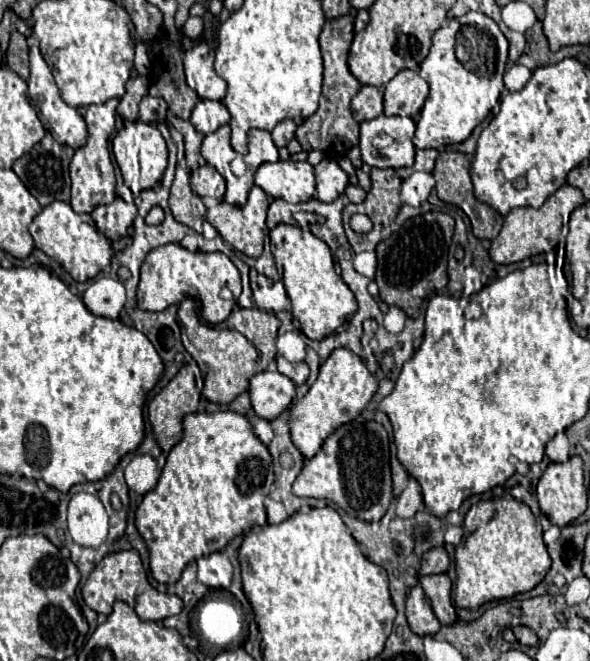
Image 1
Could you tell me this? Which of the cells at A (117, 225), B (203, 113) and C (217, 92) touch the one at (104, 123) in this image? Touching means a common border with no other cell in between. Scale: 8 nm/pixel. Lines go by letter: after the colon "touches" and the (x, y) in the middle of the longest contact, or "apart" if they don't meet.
A: touches (103, 204)
B: apart
C: apart

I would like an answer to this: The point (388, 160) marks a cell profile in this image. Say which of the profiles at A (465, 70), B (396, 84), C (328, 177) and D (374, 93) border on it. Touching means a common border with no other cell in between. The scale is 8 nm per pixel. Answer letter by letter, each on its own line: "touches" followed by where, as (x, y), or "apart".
A: touches (413, 135)
B: touches (400, 115)
C: apart
D: touches (371, 119)

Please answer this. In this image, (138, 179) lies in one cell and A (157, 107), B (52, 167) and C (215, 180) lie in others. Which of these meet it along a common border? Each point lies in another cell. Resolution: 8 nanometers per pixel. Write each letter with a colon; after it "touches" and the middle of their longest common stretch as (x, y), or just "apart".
A: touches (147, 122)
B: apart
C: apart

